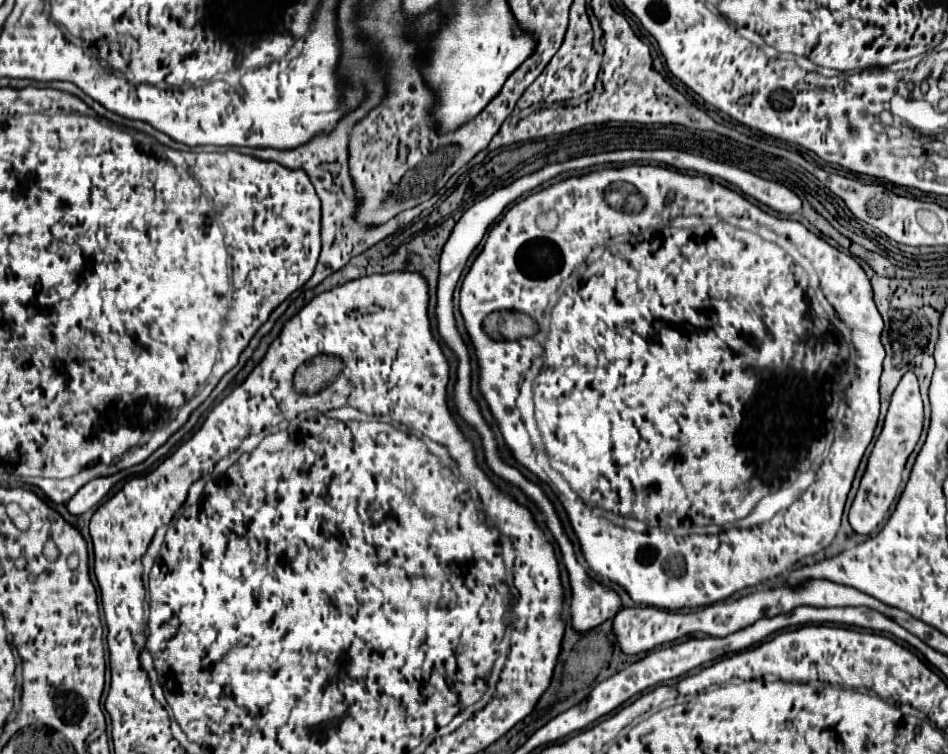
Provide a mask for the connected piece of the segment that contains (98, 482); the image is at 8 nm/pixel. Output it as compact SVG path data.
M116 473L116 475L110 475L110 477L98 477L98 479L92 479L90 483L86 483L82 487L82 491L78 491L70 501L68 501L68 511L72 515L82 515L84 511L96 507L104 497L106 493L112 489L112 485L116 485L126 473Z

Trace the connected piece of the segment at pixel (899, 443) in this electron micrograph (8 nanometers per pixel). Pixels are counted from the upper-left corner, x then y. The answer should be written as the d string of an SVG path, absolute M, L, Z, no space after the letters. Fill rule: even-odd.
M908 371L902 381L898 383L892 399L890 399L890 407L888 407L888 415L884 419L884 429L878 437L878 441L874 443L872 455L868 459L868 467L866 473L860 481L860 489L856 493L856 499L850 507L850 523L852 529L856 533L864 536L872 536L878 533L884 526L889 516L890 505L894 503L900 483L902 483L902 471L904 465L910 457L910 453L914 451L920 433L922 433L922 423L924 423L924 405L922 405L922 397L920 397L920 387L918 387L918 379L914 375L914 371Z

